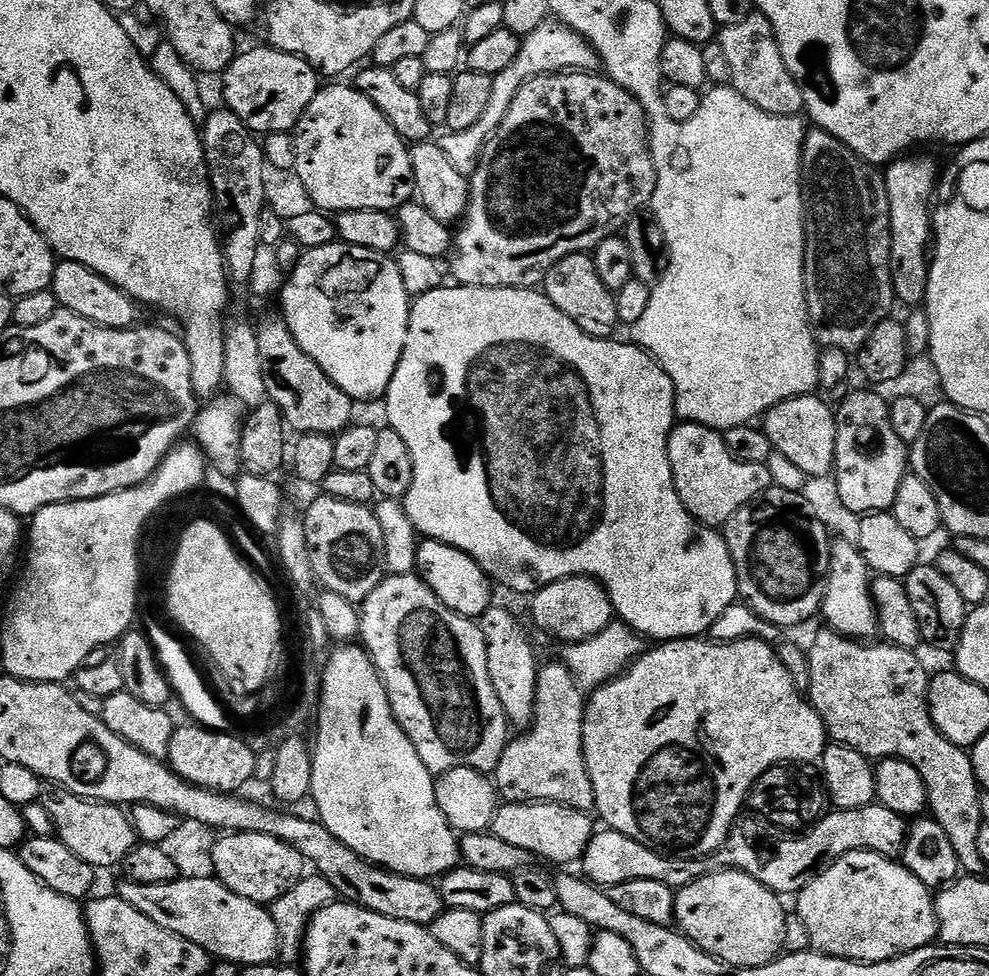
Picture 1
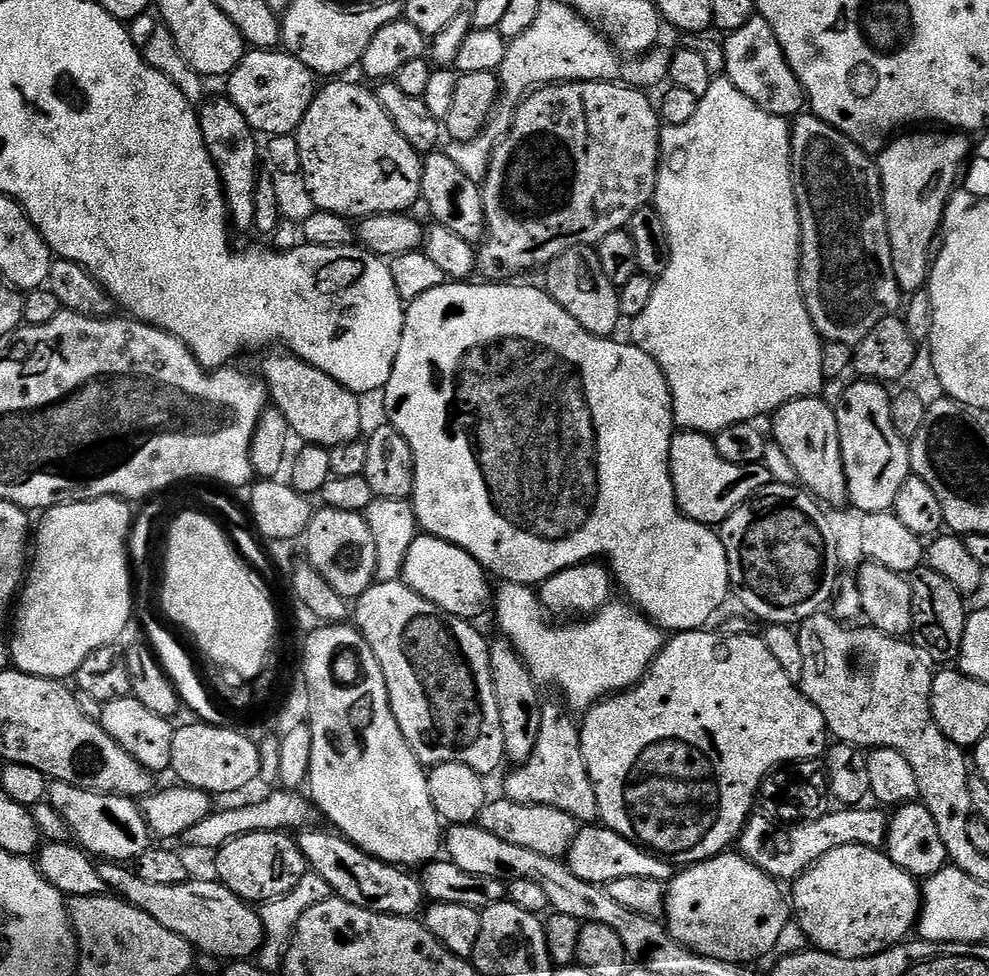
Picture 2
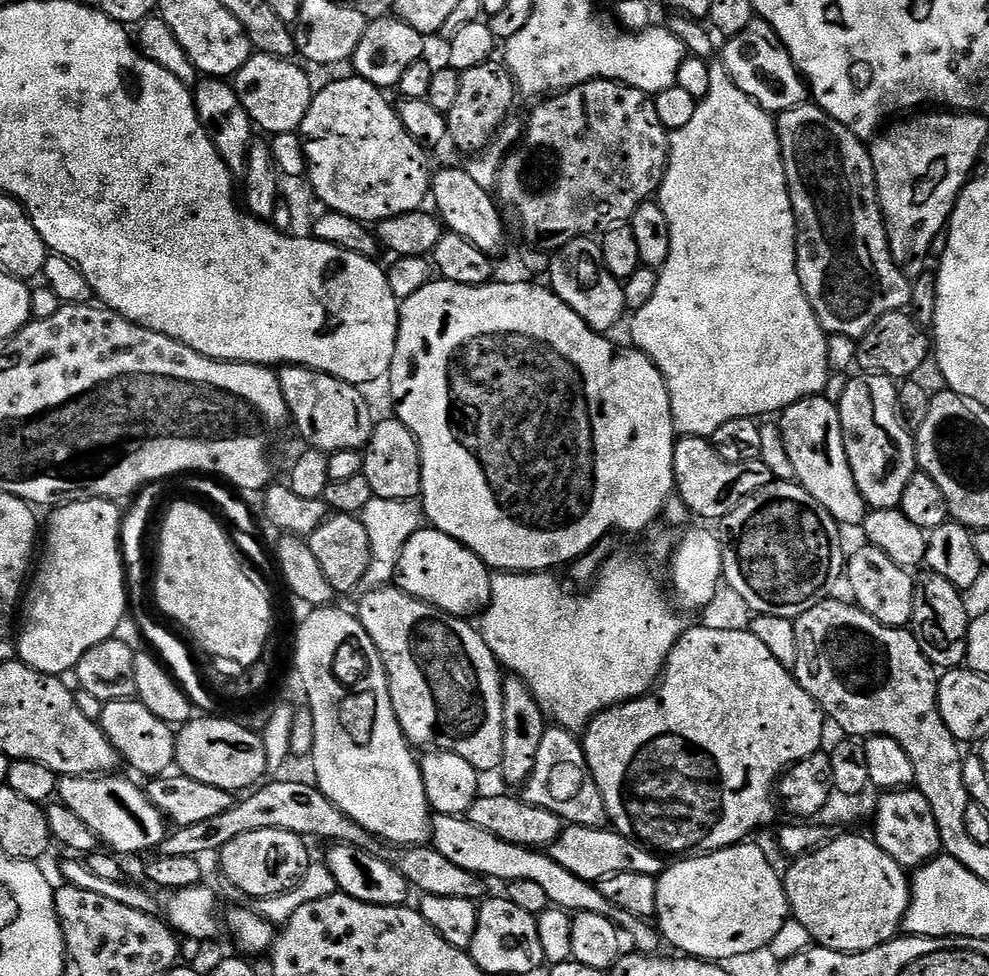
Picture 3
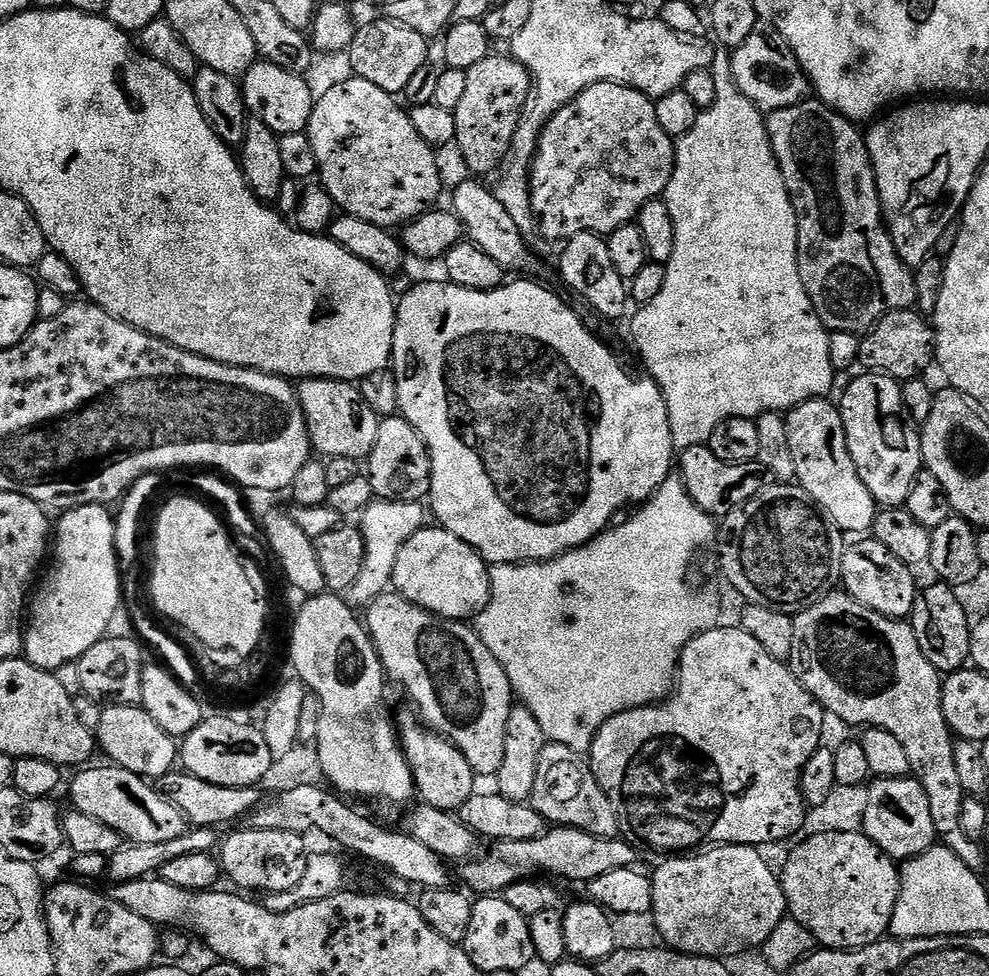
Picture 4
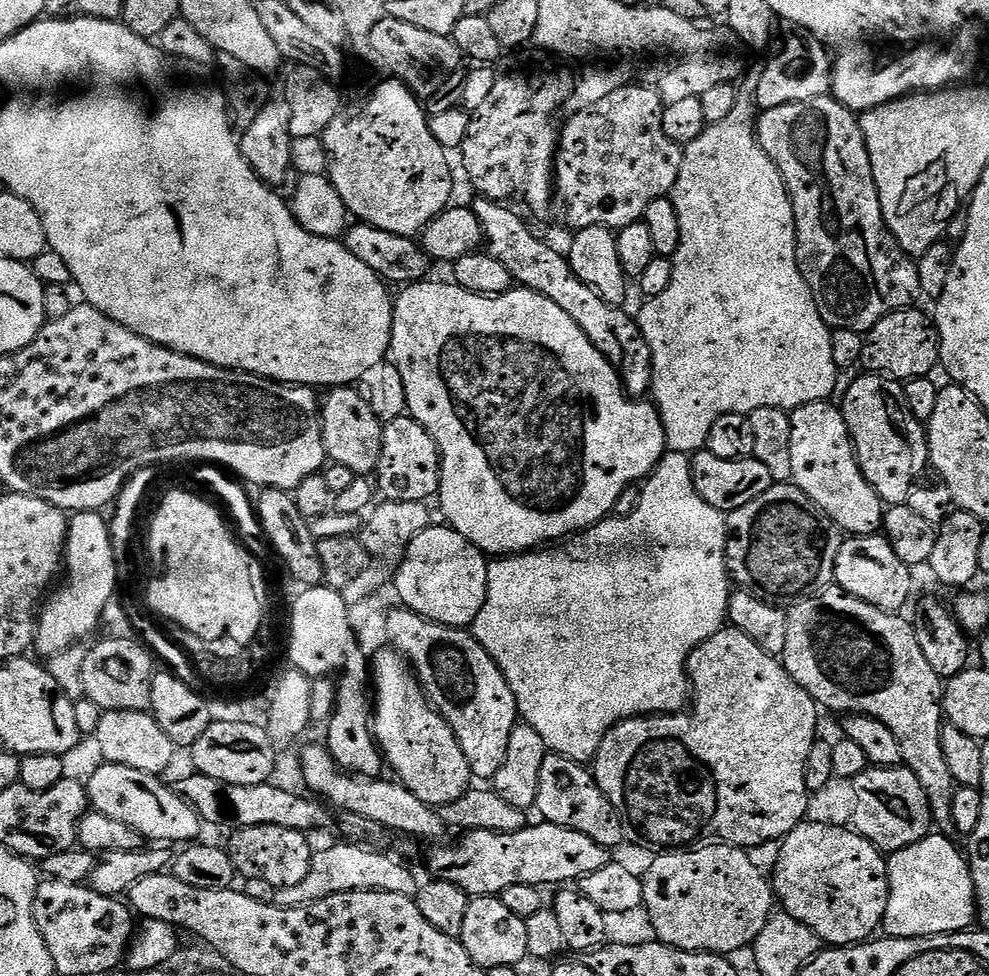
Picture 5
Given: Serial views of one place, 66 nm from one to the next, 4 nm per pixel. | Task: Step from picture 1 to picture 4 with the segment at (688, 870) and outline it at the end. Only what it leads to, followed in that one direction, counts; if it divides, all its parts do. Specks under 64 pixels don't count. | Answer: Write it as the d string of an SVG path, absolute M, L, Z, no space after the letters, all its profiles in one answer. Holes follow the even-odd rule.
M559 826L549 827L538 838L530 838L522 842L497 840L489 848L492 849L485 856L477 855L461 867L464 868L460 872L461 878L476 894L503 893L506 886L540 874L536 872L553 872L564 880L591 882L602 874L630 868L637 863L635 861L637 849L623 838L607 840L601 836L586 834L577 828Z

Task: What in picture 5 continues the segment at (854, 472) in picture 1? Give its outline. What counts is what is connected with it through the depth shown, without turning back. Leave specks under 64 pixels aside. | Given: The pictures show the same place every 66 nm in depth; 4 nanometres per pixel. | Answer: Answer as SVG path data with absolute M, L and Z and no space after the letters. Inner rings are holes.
M860 374L844 392L842 411L866 482L870 482L885 505L907 504L912 489L917 487L919 476L924 467L929 467L930 461L928 433L910 410L903 383L888 376Z

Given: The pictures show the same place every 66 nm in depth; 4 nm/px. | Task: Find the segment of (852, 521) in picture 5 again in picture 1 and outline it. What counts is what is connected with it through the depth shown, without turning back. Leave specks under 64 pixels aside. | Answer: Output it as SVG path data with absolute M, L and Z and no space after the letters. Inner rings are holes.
M809 394L790 398L778 406L774 406L762 417L762 427L766 438L770 438L773 449L781 452L798 470L802 470L809 478L824 476L835 469L834 438L836 437L836 413L833 405L819 400L819 395Z

